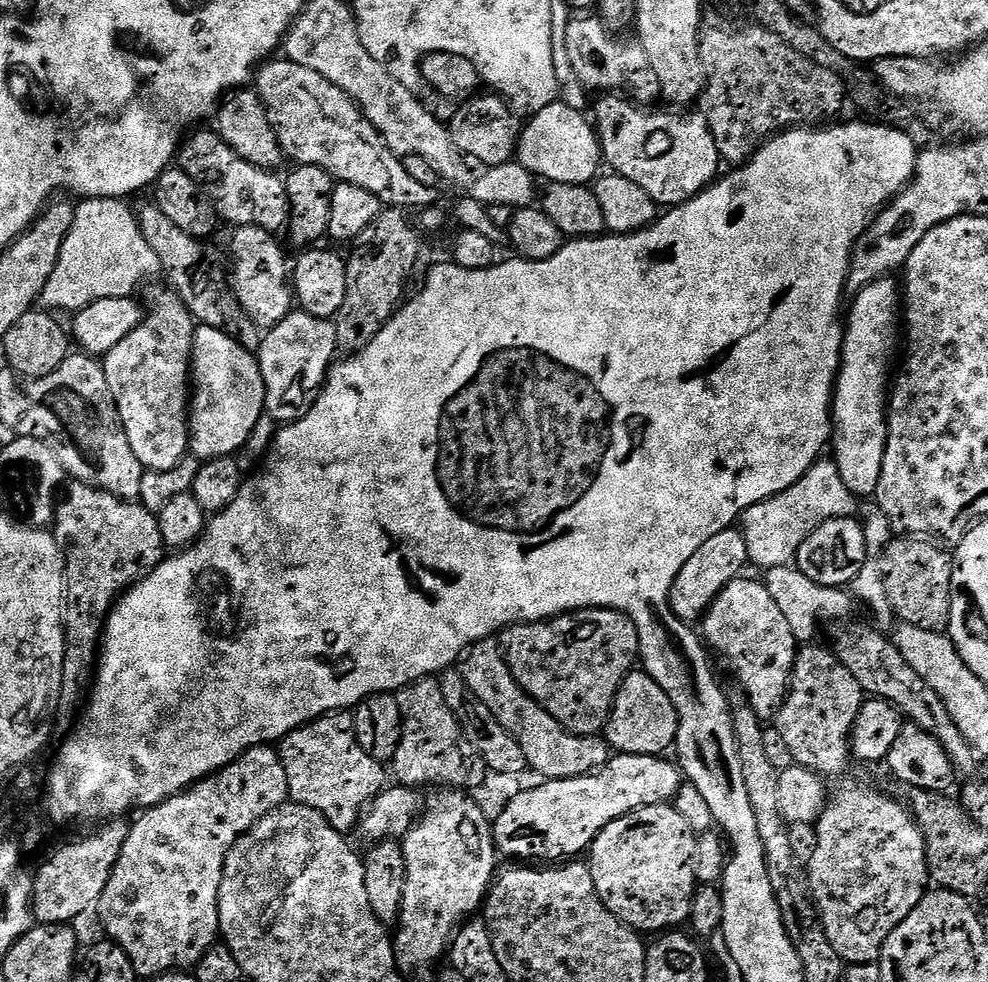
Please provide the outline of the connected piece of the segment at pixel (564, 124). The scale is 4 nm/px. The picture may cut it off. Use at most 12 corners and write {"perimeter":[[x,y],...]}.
{"perimeter":[[557,100],[521,129],[516,160],[589,185],[603,152],[584,112]]}

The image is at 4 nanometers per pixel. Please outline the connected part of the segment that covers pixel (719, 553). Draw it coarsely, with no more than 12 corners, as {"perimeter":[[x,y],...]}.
{"perimeter":[[733,526],[714,534],[674,578],[672,612],[699,621],[749,564]]}

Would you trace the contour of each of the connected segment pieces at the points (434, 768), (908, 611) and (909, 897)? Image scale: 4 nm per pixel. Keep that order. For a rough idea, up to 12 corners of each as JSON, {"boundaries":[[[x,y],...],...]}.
{"boundaries":[[[439,679],[398,693],[395,783],[480,788],[486,762],[464,737]],[[896,538],[878,560],[895,619],[947,629],[953,557]],[[827,797],[808,889],[845,965],[875,964],[929,891],[911,811]]]}

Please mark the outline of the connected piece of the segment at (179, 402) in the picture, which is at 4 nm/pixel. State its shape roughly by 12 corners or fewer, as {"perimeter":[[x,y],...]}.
{"perimeter":[[171,287],[102,360],[134,458],[190,452],[198,325]]}

